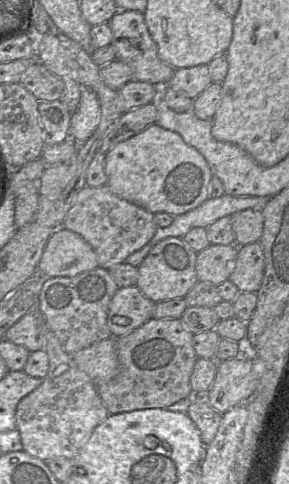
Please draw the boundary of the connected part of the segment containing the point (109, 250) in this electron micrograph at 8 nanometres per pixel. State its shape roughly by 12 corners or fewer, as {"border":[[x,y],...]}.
{"border":[[84,186],[62,227],[109,269],[154,236],[154,214]]}

